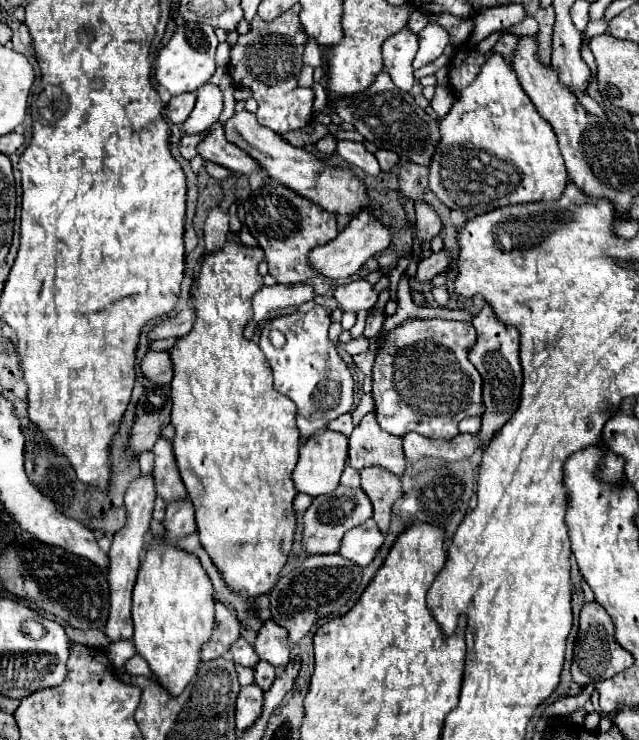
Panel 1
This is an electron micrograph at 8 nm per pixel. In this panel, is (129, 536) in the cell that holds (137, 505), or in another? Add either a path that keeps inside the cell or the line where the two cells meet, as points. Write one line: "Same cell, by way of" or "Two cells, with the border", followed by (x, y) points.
Same cell, by way of (136, 521)

